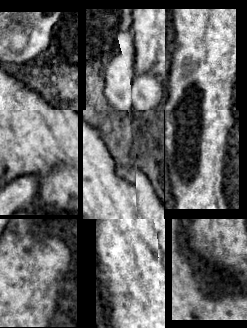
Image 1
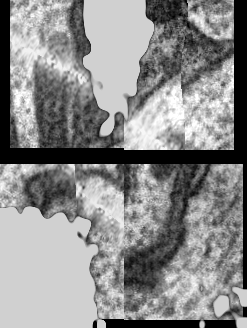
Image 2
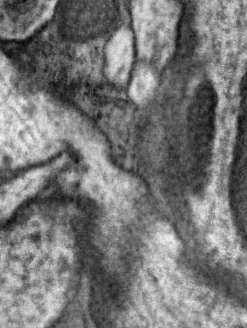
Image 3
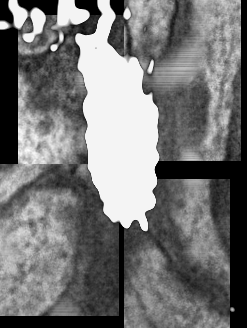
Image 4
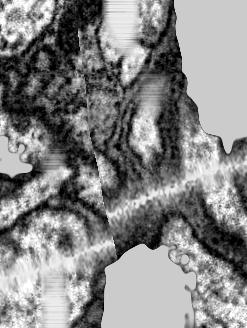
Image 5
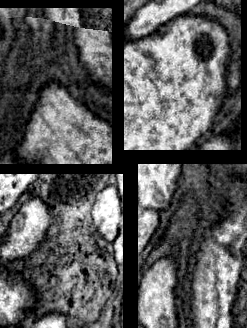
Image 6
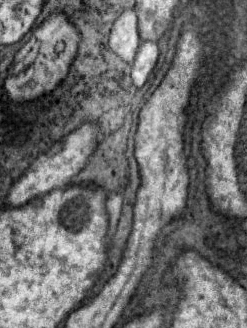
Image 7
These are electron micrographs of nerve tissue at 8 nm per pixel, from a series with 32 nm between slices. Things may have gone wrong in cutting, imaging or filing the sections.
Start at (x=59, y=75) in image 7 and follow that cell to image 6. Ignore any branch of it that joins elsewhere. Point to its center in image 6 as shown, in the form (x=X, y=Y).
(x=29, y=228)

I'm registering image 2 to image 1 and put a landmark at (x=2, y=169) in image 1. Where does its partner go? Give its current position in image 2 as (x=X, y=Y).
(x=123, y=169)

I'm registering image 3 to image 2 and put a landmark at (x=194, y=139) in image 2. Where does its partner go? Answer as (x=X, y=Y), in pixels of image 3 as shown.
(x=45, y=139)

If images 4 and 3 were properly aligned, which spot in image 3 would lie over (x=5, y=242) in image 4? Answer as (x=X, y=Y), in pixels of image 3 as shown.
(x=10, y=255)

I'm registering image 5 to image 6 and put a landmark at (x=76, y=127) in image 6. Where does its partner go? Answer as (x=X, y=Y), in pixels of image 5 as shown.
(x=202, y=266)

